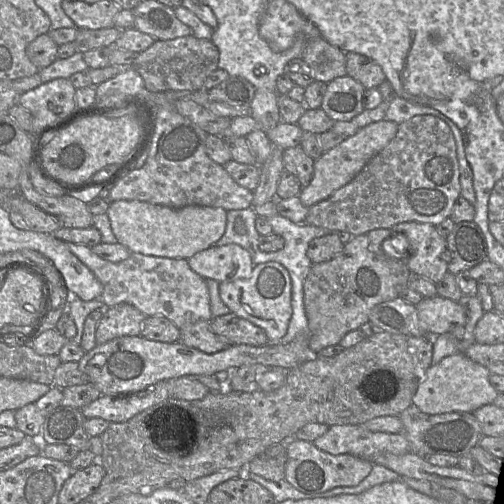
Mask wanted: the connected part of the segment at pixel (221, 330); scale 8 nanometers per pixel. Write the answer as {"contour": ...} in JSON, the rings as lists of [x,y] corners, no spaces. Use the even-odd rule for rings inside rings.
{"contour":[[[233,313],[214,317],[210,322],[211,330],[231,344],[264,346],[268,343],[268,336],[261,327]]]}

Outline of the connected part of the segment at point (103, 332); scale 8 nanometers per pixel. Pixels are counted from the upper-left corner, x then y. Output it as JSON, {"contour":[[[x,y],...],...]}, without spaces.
{"contour":[[[127,303],[104,308],[96,330],[97,345],[122,336],[140,336],[146,317],[135,306]]]}

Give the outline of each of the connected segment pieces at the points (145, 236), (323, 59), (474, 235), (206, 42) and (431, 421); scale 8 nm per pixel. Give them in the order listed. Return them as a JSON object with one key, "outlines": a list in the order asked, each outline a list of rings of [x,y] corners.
{"outlines":[[[[137,200],[111,202],[107,214],[117,242],[132,253],[172,259],[188,260],[215,245],[227,224],[227,211],[223,208],[192,205],[174,209]]],[[[322,36],[308,39],[301,60],[310,67],[317,81],[329,83],[347,75],[345,53]]],[[[474,221],[454,225],[446,237],[448,272],[457,275],[489,260],[487,242]]],[[[193,35],[170,40],[155,40],[146,50],[140,52],[133,65],[144,80],[146,93],[164,91],[197,91],[203,89],[204,80],[218,68],[219,50],[210,39],[199,39]]],[[[412,404],[399,416],[403,423],[402,433],[409,441],[411,452],[419,456],[445,454],[460,458],[485,439],[485,429],[473,412],[428,414]]]]}

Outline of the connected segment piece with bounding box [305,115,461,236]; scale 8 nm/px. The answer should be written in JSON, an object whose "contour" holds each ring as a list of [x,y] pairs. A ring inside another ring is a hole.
{"contour":[[[416,115],[398,125],[396,136],[348,184],[309,207],[305,223],[332,232],[348,232],[353,236],[379,228],[389,229],[402,222],[428,223],[436,227],[450,218],[460,195],[456,142],[450,126],[433,115]]]}

